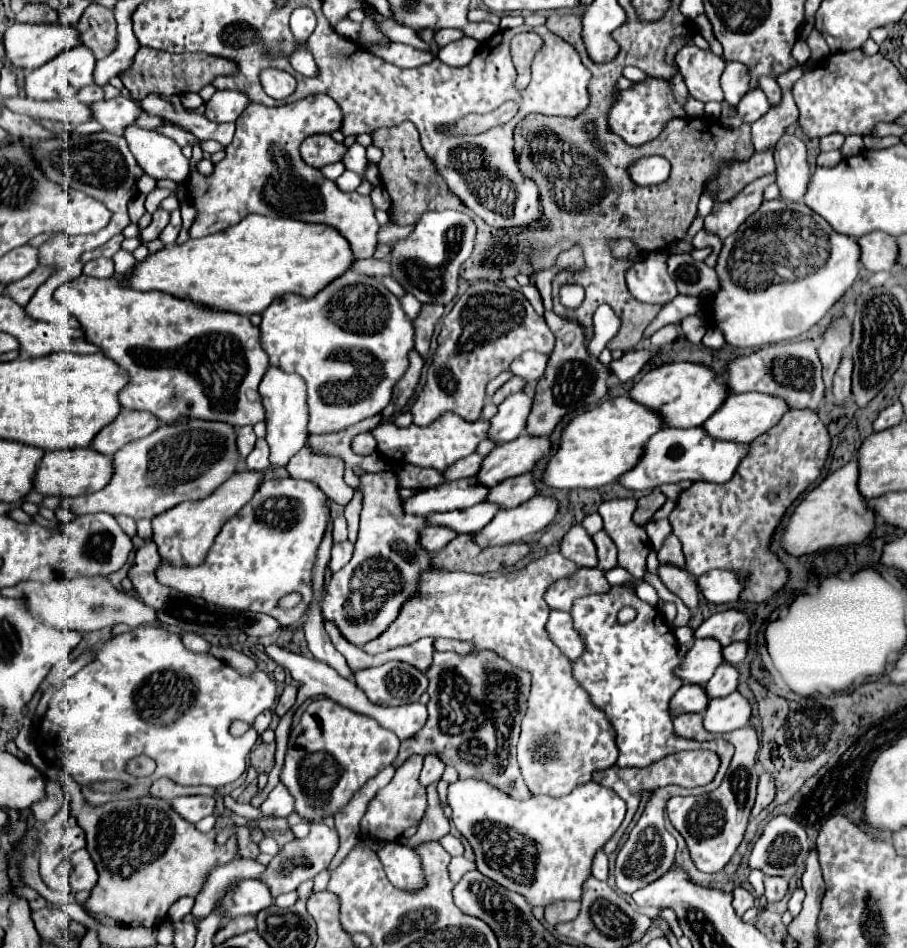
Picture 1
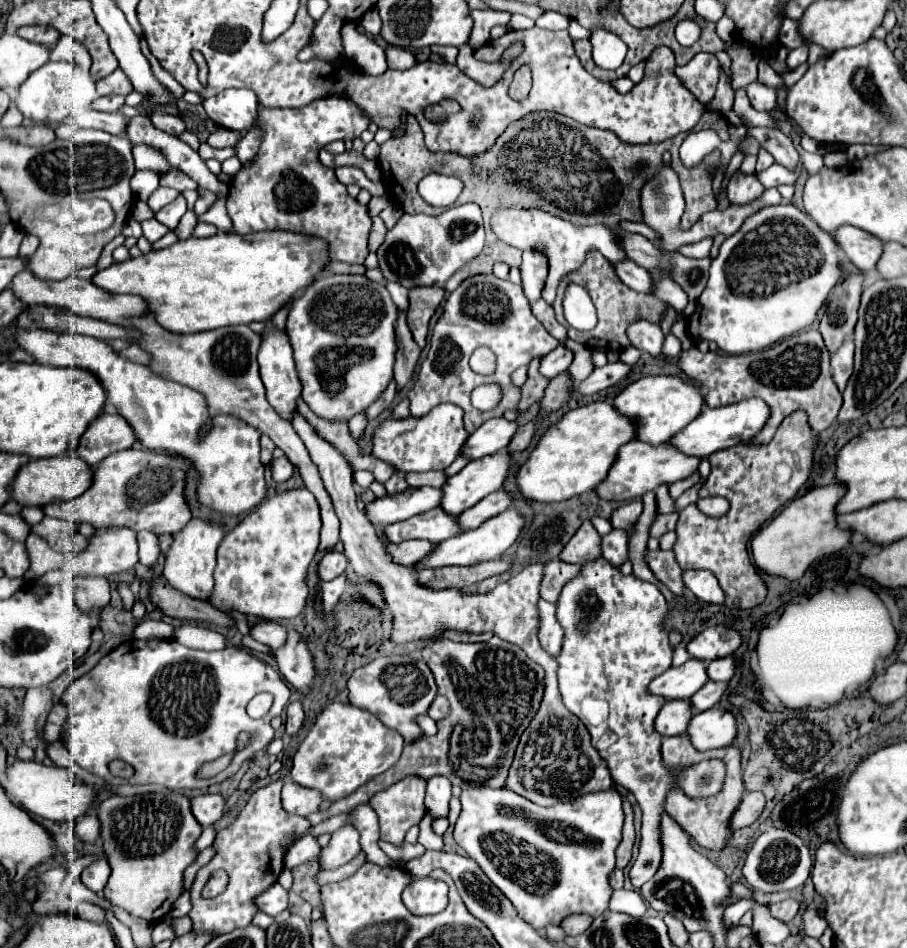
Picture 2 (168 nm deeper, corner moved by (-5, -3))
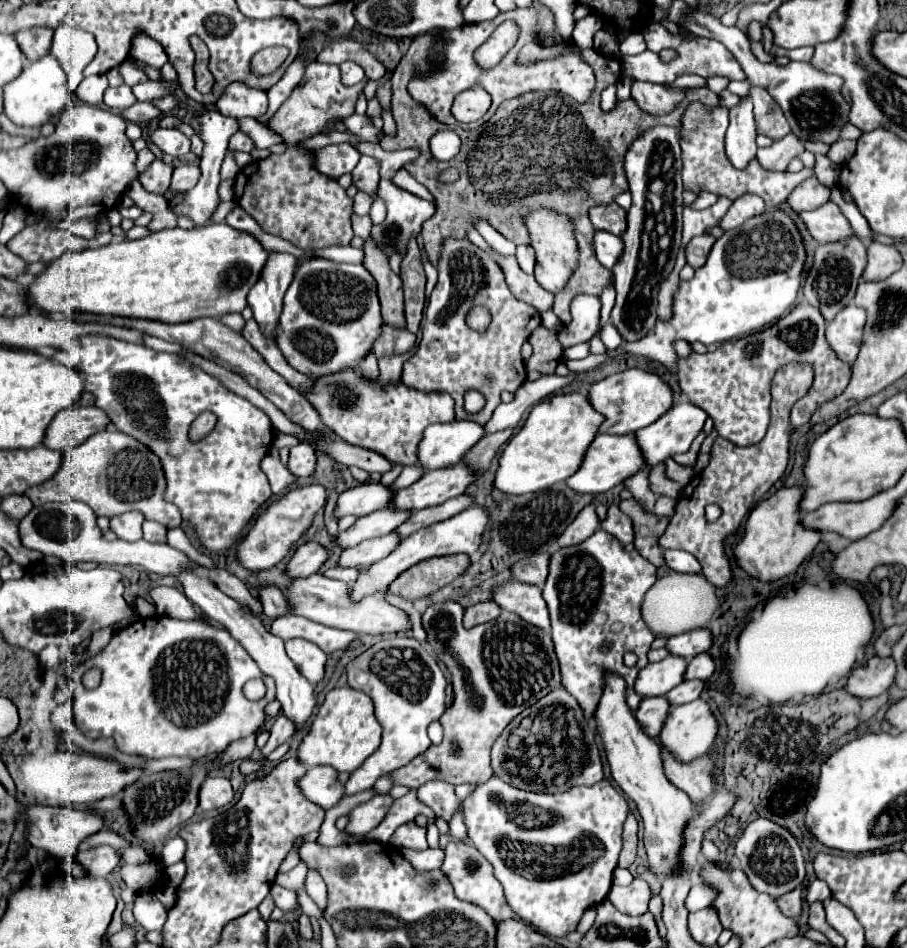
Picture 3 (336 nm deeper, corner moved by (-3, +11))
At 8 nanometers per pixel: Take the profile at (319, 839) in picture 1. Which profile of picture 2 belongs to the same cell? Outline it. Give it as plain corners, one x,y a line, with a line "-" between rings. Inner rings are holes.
352,826
336,830
332,834
328,846
324,846
320,850
318,868
332,870
332,868
338,868
342,864
348,864
360,850
358,838
360,838
360,834
356,834
356,828
352,828

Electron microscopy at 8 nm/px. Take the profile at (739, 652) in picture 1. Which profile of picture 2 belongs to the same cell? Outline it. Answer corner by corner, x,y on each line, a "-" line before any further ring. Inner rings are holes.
724,656
708,662
708,676
710,680
730,680
736,672
736,658
734,656

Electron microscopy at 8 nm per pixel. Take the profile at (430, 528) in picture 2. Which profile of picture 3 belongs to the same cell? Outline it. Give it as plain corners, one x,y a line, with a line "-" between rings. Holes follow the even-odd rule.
378,510
366,516
360,516
348,530
340,530
336,536
336,544
344,548
352,548
368,538
378,538
390,534
402,520
408,520
410,512
394,512
394,510

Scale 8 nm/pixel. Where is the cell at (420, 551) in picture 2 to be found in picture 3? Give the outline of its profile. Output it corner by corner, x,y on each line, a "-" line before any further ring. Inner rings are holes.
386,534
382,538
374,538
374,540
364,540
362,544
342,550
340,554
340,566
342,568
352,568
352,566
368,566
374,564
382,558
386,558
396,546
398,546
400,538
394,534

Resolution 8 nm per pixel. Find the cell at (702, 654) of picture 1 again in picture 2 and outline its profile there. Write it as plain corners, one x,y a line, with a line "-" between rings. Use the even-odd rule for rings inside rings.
690,658
686,664
668,668
664,674
654,678
648,690
668,700
684,700
696,694
706,682
708,682
706,662
700,658

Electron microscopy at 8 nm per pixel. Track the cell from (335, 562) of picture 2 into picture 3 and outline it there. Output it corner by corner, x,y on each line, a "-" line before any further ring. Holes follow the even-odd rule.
306,542
302,546
296,548
296,552
292,554
292,558
286,564
286,576
290,578
306,578
314,572
318,572
318,568
328,560
330,552
320,546
318,542

